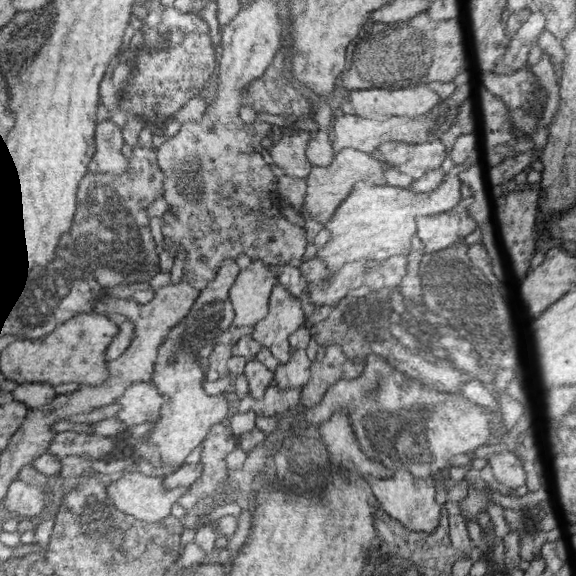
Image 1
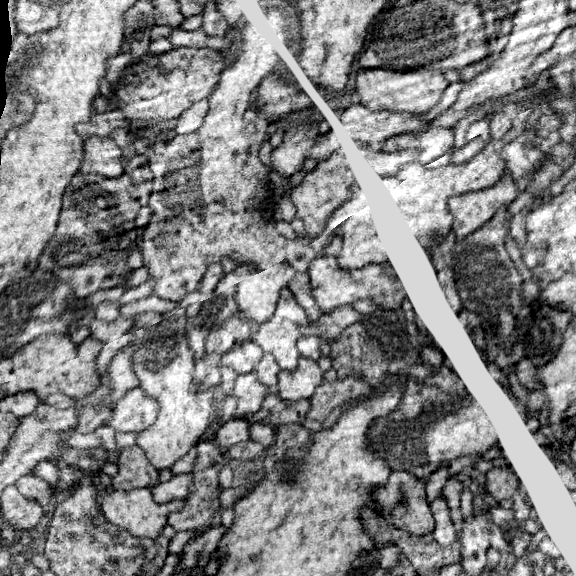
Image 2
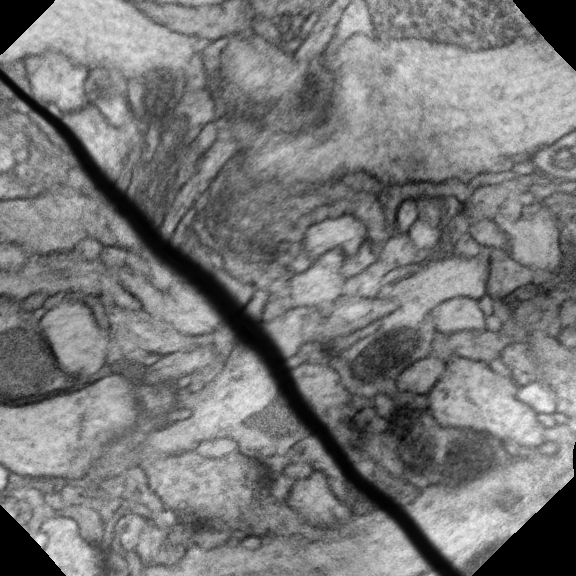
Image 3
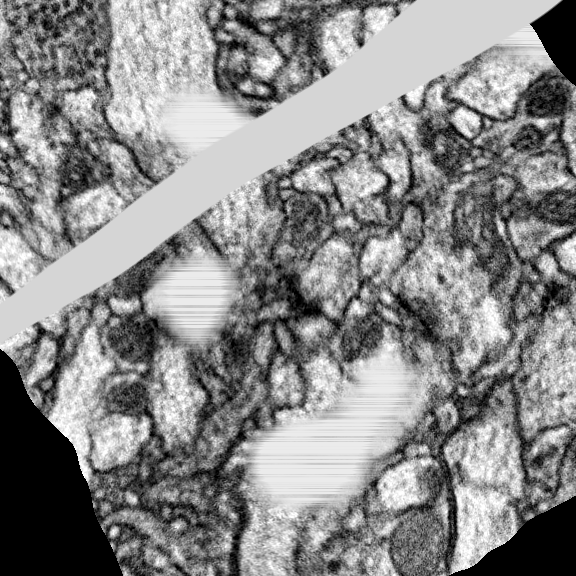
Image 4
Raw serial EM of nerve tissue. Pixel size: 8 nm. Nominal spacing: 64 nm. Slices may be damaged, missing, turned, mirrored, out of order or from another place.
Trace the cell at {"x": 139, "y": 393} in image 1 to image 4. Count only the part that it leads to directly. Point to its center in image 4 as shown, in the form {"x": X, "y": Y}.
{"x": 378, "y": 20}

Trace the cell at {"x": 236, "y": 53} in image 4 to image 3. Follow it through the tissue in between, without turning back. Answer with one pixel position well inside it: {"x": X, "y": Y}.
{"x": 427, "y": 209}

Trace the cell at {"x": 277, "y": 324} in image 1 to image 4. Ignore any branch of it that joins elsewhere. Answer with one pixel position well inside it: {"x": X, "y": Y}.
{"x": 360, "y": 189}

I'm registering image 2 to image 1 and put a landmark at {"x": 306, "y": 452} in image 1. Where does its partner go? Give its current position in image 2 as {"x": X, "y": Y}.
{"x": 299, "y": 459}

